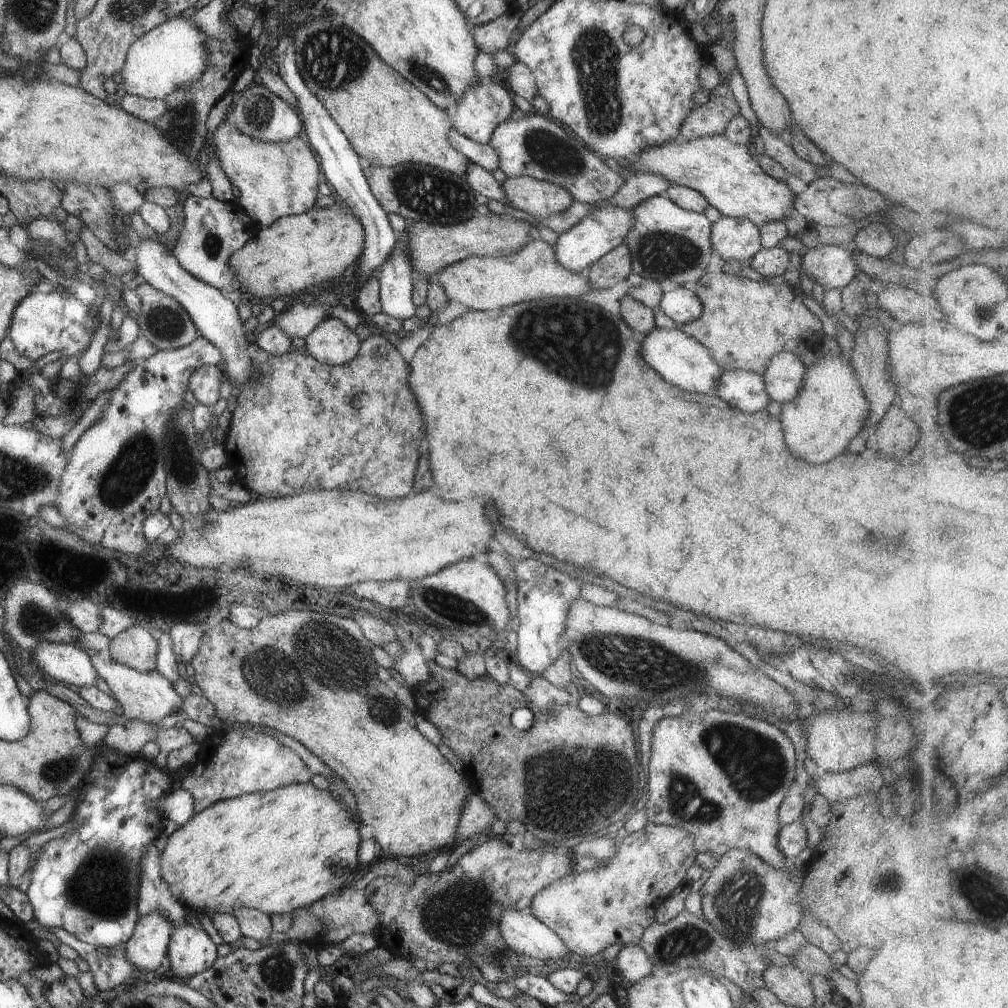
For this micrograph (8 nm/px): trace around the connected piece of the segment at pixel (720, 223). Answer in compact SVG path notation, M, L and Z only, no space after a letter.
M721 216L711 226L713 253L725 261L748 262L763 249L757 225L746 219Z

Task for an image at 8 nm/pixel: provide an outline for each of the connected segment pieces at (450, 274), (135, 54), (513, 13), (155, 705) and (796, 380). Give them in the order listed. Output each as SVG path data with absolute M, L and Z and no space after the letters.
M539 237L523 246L516 254L505 257L468 258L445 266L430 281L438 282L447 294L448 301L462 302L476 311L498 310L502 306L512 306L516 302L538 300L538 298L578 297L596 288L584 273L576 273L563 267L556 260L555 245L542 241Z
M180 16L172 17L143 34L130 45L127 58L120 70L123 80L120 85L121 93L138 95L145 99L165 99L180 85L198 80L207 69L207 38L205 33L196 28L191 18Z
M508 10L490 22L471 29L474 44L481 52L494 54L510 48L510 36L517 28L524 11Z
M88 650L89 660L100 677L107 682L114 698L122 705L123 716L126 719L141 720L145 723L158 723L165 716L178 711L178 715L184 717L182 711L182 698L174 691L172 683L164 678L156 669L150 672L138 672L122 663L114 661L107 652Z
M786 351L776 353L762 374L771 400L782 405L793 401L801 389L806 369L799 356Z

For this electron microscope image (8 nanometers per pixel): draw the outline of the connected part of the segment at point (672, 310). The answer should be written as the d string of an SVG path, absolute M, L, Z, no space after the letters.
M682 286L663 294L659 307L679 326L700 318L703 304L692 287Z

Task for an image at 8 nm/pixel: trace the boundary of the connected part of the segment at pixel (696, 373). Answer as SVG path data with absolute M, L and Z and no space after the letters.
M654 327L646 336L642 336L644 360L660 372L670 384L676 384L690 392L710 392L715 389L719 376L724 372L711 357L710 351L694 337L688 336L679 329Z

